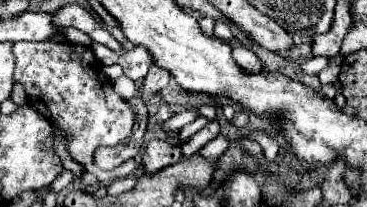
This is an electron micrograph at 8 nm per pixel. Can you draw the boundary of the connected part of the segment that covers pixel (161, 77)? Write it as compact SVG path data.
M152 64L142 86L140 86L140 94L158 94L162 88L166 88L170 82L170 72L168 70L162 70L160 66Z

